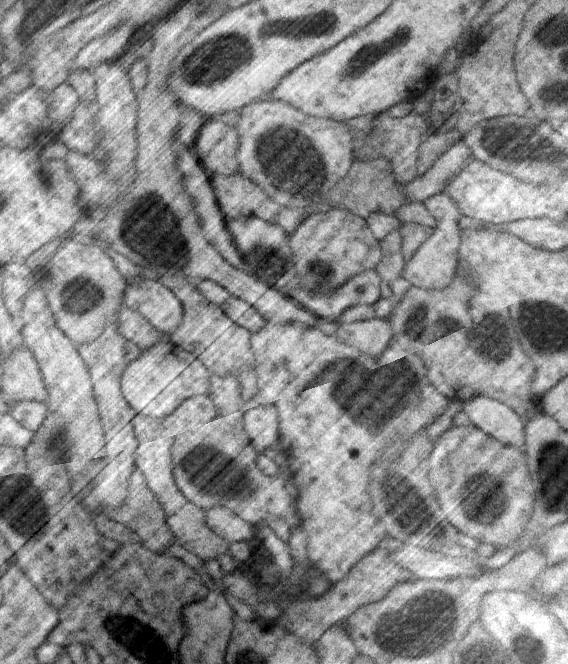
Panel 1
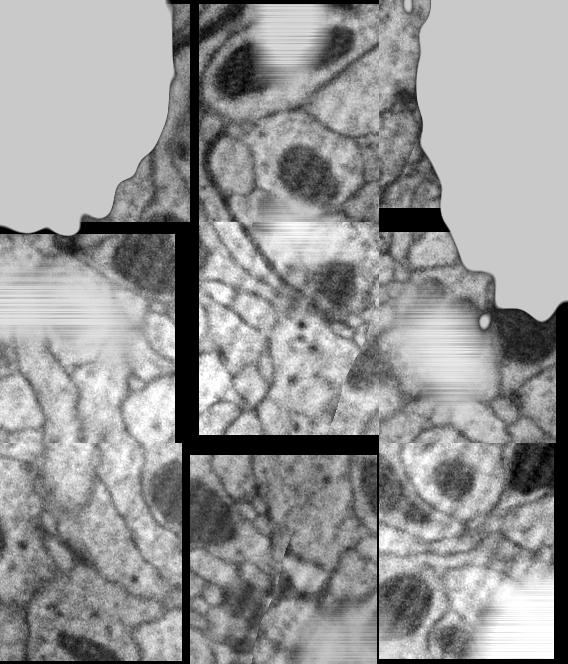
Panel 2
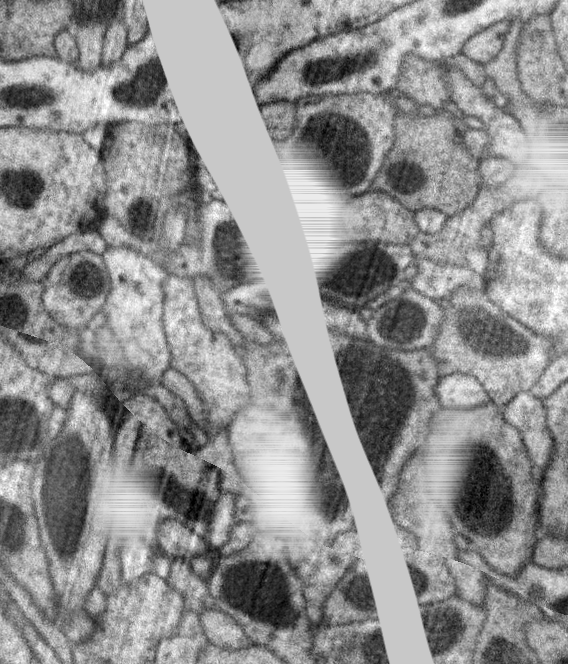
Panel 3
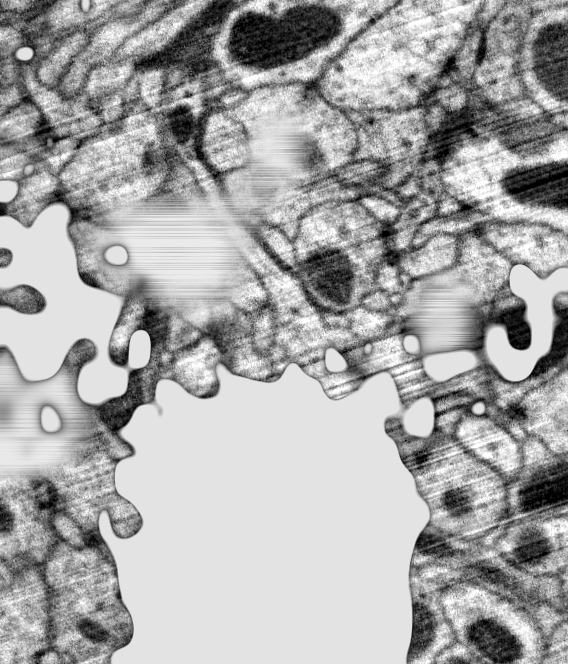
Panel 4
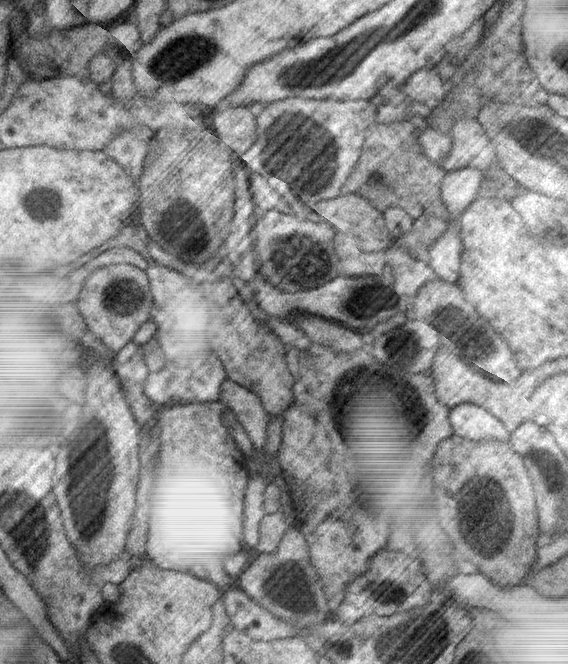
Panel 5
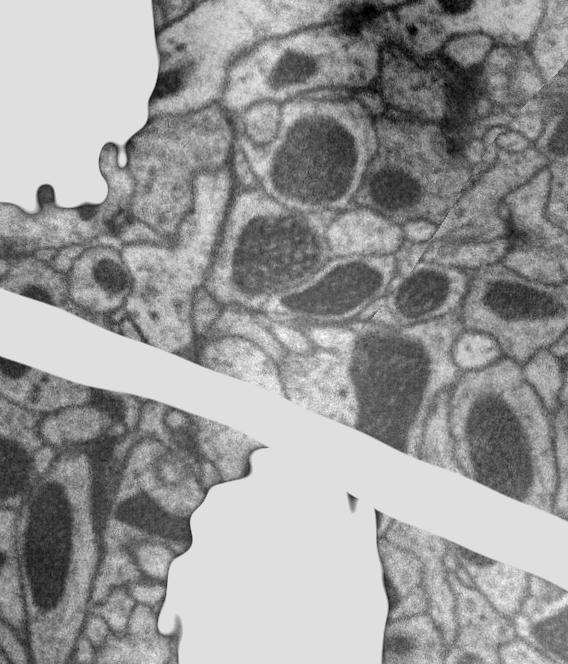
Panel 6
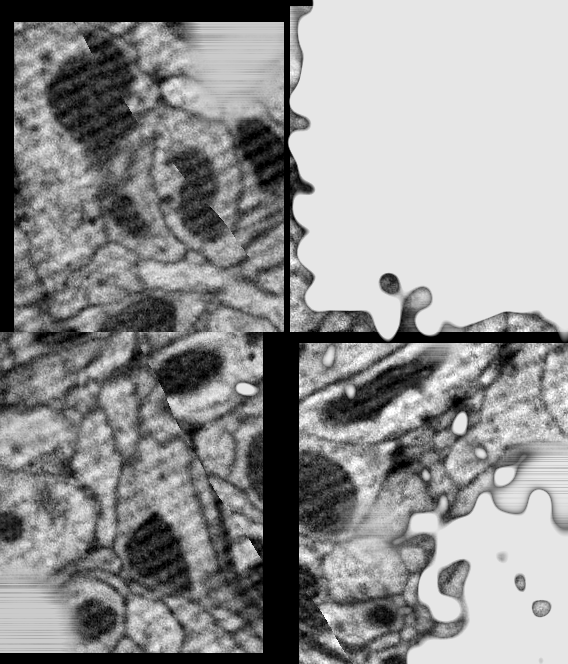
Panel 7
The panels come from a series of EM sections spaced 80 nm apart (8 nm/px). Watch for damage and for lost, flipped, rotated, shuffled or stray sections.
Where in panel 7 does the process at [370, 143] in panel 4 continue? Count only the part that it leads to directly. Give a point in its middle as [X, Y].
[422, 461]

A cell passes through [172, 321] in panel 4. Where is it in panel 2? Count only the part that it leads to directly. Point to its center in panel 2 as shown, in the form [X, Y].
[147, 364]

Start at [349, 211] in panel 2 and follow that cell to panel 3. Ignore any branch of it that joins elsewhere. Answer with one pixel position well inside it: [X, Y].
[427, 168]

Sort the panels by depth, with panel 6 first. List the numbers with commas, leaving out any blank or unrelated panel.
6, 3, 5, 7, 1, 2, 4

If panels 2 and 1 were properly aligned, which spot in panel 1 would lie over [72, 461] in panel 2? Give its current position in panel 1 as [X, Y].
[69, 450]

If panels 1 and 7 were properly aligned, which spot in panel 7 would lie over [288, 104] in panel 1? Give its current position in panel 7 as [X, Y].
[313, 429]

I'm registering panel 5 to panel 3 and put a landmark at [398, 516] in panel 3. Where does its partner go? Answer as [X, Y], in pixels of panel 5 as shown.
[408, 541]

